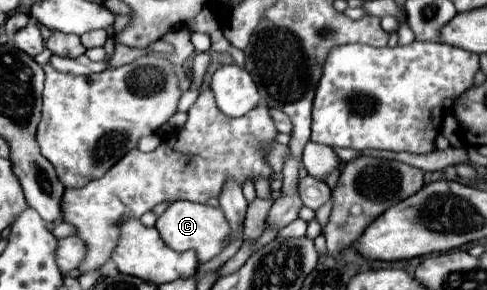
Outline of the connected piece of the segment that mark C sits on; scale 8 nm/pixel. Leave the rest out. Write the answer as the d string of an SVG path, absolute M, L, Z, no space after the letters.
M175 201L167 207L167 211L157 219L155 225L161 233L161 239L165 241L167 247L173 251L189 251L193 249L197 253L199 263L207 263L213 257L217 257L229 243L229 233L231 225L227 223L223 211L219 207L211 205L201 205L193 201Z

